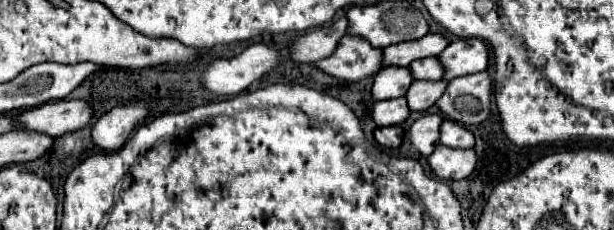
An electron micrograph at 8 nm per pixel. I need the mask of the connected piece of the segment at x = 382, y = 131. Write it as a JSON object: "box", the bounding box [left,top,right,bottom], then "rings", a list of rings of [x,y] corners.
{"box":[374,126,402,148],"rings":[[[388,126],[388,128],[376,128],[374,130],[374,140],[380,146],[386,148],[398,148],[402,142],[402,128],[400,126]]]}

